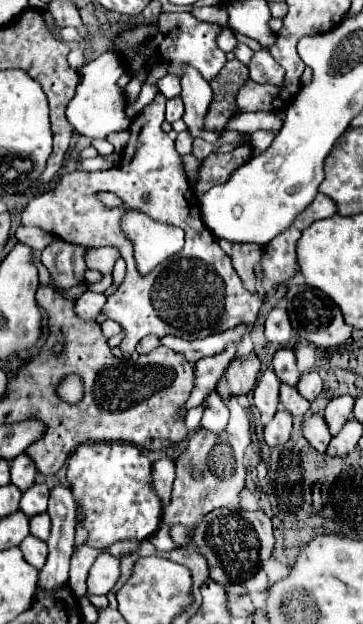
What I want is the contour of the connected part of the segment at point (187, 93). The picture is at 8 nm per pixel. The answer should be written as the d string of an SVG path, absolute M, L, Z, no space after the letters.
M184 65L182 69L182 101L186 107L184 113L184 123L188 125L188 131L192 133L192 137L202 137L202 139L216 139L218 135L212 131L204 131L202 129L202 117L206 115L206 109L212 101L212 89L208 85L208 81L204 81L204 77L190 65Z

